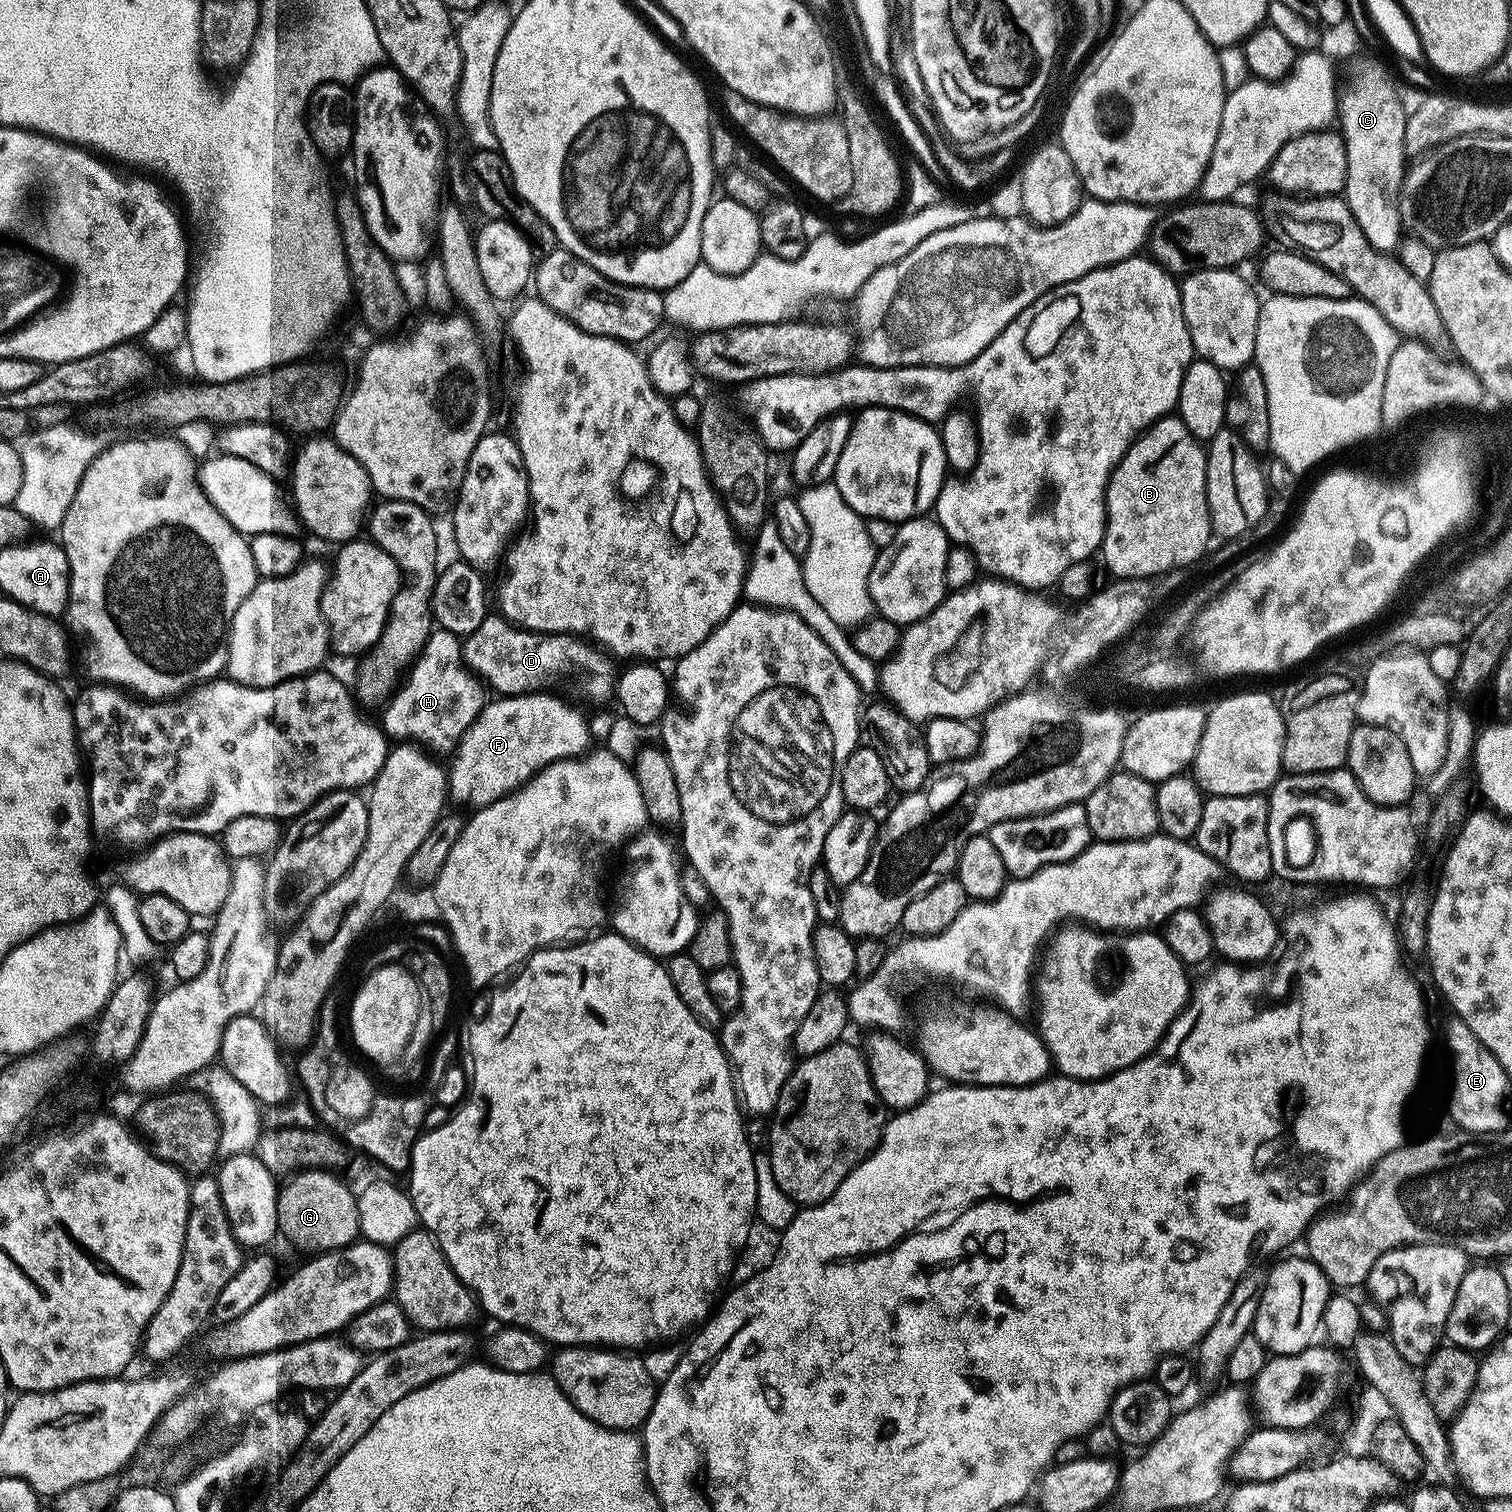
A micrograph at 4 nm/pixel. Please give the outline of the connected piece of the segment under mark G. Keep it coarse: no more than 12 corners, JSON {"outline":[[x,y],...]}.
{"outline":[[301,1170],[276,1194],[281,1237],[304,1254],[361,1235],[357,1193]]}

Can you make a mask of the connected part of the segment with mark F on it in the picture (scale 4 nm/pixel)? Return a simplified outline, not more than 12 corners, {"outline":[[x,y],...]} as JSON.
{"outline":[[489,699],[464,731],[448,794],[473,809],[589,751],[564,700]]}

